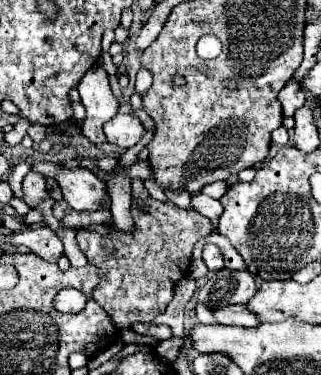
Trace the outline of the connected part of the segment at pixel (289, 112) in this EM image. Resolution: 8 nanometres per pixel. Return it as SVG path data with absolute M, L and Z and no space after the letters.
M289 80L285 88L279 92L279 102L283 106L285 116L293 116L305 104L305 92L297 80Z

